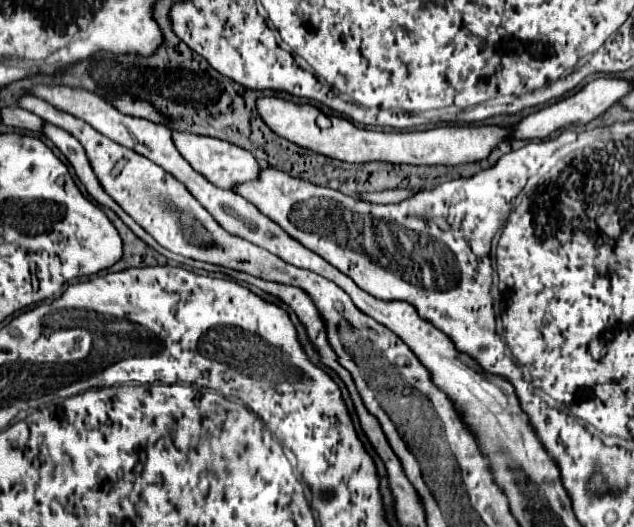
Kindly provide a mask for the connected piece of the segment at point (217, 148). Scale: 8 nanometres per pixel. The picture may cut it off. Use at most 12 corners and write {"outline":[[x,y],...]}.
{"outline":[[171,132],[179,154],[219,188],[257,178],[259,164],[225,140]]}

